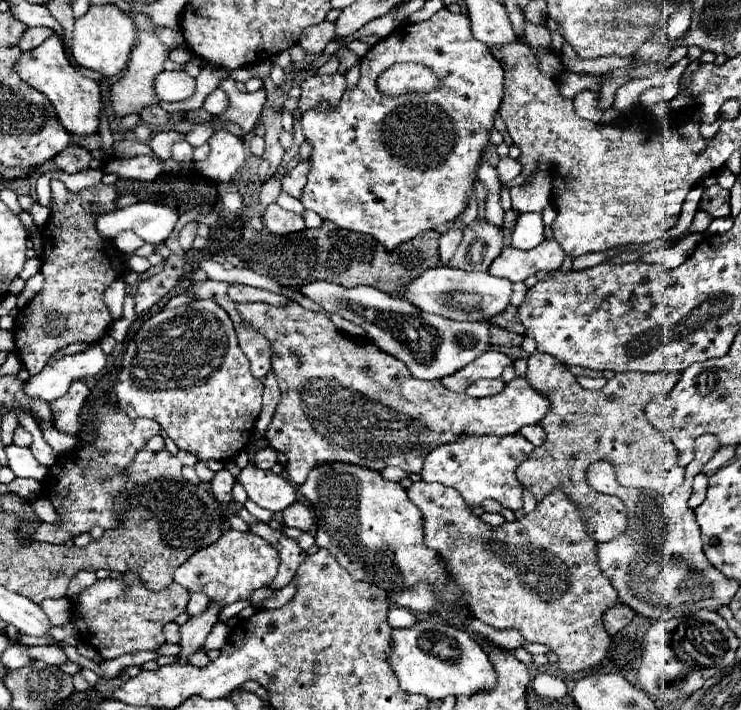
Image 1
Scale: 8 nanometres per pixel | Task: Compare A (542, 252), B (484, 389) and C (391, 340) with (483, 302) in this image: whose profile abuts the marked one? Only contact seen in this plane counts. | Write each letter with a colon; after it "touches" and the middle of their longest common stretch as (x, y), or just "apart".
A: touches (499, 276)
B: apart
C: touches (438, 314)

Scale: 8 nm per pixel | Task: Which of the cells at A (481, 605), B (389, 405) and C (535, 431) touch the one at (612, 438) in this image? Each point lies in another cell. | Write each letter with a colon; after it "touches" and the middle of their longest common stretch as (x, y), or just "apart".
A: touches (577, 509)
B: touches (540, 394)
C: touches (545, 435)

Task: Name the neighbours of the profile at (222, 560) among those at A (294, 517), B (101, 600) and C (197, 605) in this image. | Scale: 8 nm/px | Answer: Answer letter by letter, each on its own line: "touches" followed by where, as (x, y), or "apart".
A: apart
B: touches (182, 586)
C: touches (202, 592)

